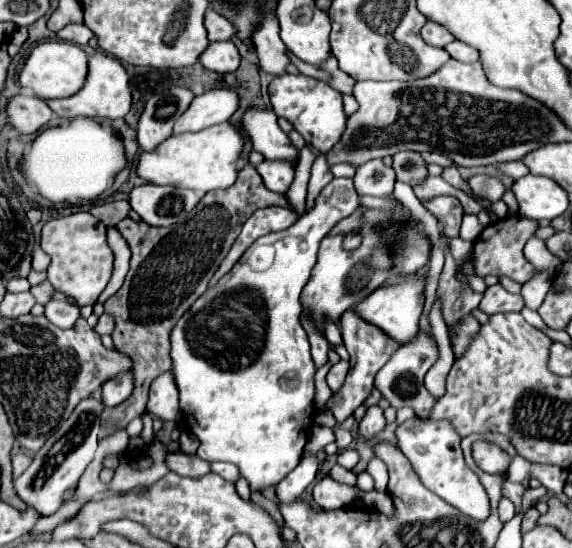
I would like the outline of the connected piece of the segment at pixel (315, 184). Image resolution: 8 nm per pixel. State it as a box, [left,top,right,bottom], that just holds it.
[306,155,333,212]

